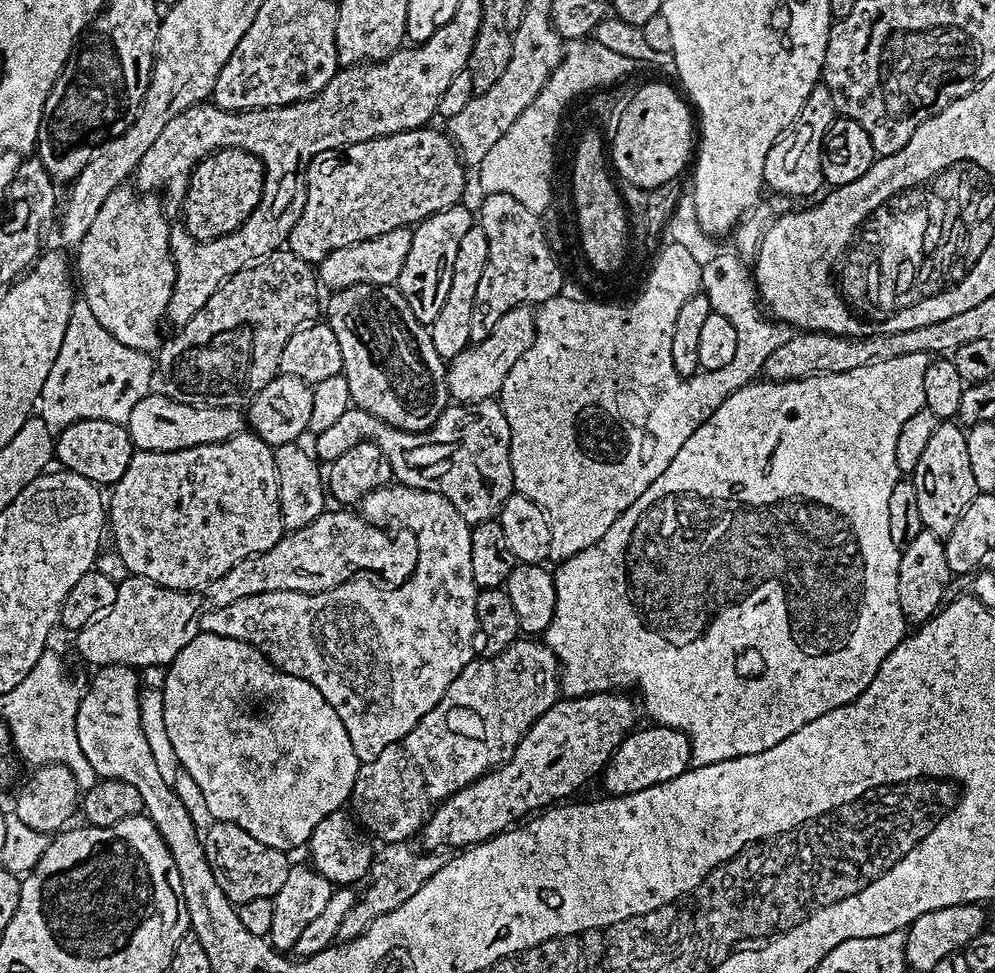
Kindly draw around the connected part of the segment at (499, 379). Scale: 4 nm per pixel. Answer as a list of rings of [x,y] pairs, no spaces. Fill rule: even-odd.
[[[531,307],[511,308],[506,314],[502,314],[502,318],[498,318],[498,326],[490,330],[486,339],[475,341],[447,365],[446,383],[449,397],[462,404],[493,399],[506,382],[506,374],[514,370],[514,362],[518,362],[518,358],[526,354],[535,333],[536,318]]]

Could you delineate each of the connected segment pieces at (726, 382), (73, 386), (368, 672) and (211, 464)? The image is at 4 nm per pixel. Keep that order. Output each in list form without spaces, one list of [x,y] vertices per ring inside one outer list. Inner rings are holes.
[[[729,250],[712,257],[709,261],[706,260],[702,265],[701,291],[710,299],[713,312],[729,318],[738,335],[738,352],[734,354],[733,360],[729,361],[729,365],[719,370],[703,371],[700,382],[696,385],[696,408],[708,408],[708,416],[712,416],[714,410],[730,393],[751,383],[763,371],[765,363],[760,360],[760,340],[768,344],[770,356],[794,335],[791,324],[774,321],[763,314],[757,302],[755,283],[749,269],[747,272],[743,263],[745,264],[745,261],[737,253]]]
[[[80,298],[72,305],[62,347],[40,391],[38,415],[53,434],[82,420],[127,425],[134,406],[151,393],[153,384],[153,359],[118,342]]]
[[[392,482],[366,494],[361,500],[360,510],[364,518],[374,524],[381,526],[395,524],[415,531],[419,542],[418,562],[416,569],[399,586],[379,588],[376,584],[367,584],[364,581],[367,579],[353,578],[347,584],[339,584],[337,588],[321,592],[320,594],[324,598],[324,607],[321,610],[324,614],[324,652],[320,652],[320,648],[312,648],[312,640],[308,640],[308,620],[228,620],[228,612],[220,612],[220,616],[209,616],[205,612],[204,617],[200,620],[200,631],[218,634],[226,638],[238,638],[242,642],[252,644],[255,648],[259,648],[281,672],[288,672],[291,676],[297,676],[313,684],[322,694],[322,698],[326,698],[326,702],[330,702],[330,706],[334,706],[334,714],[338,714],[338,718],[342,718],[342,726],[346,726],[346,734],[350,734],[354,754],[363,762],[373,760],[378,754],[382,754],[382,750],[386,750],[386,746],[398,742],[410,730],[414,730],[414,726],[418,726],[418,722],[423,716],[440,701],[442,694],[446,694],[450,682],[454,682],[454,678],[458,678],[460,671],[473,660],[472,647],[475,646],[476,640],[478,641],[478,629],[476,627],[476,594],[478,589],[474,582],[474,569],[470,567],[471,527],[464,521],[462,514],[458,514],[458,510],[454,510],[454,506],[450,506],[450,502],[446,498],[433,492],[417,492],[415,488]],[[288,632],[292,632],[292,636],[304,636],[304,648],[288,648],[288,644],[280,644],[280,648],[272,648],[272,640],[288,640]]]
[[[245,430],[231,436],[228,440],[216,441],[213,444],[190,446],[173,452],[141,452],[133,451],[130,466],[126,466],[126,474],[111,489],[112,500],[107,501],[106,516],[110,521],[110,538],[114,543],[114,551],[120,555],[122,562],[126,562],[129,573],[140,576],[149,584],[159,584],[161,588],[173,588],[179,592],[194,592],[197,588],[204,588],[210,582],[222,578],[226,570],[230,570],[238,562],[258,555],[259,552],[270,550],[286,534],[282,522],[282,510],[278,502],[278,470],[274,466],[274,449],[261,436],[251,430]]]

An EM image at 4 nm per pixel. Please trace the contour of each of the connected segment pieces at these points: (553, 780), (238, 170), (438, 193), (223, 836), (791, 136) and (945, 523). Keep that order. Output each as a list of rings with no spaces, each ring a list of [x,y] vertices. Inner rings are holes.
[[[619,691],[610,692],[592,692],[588,696],[574,696],[571,698],[557,699],[554,706],[550,706],[550,710],[546,710],[546,714],[542,714],[535,722],[534,726],[530,726],[530,730],[526,730],[526,734],[518,742],[518,746],[514,750],[514,754],[510,754],[508,761],[499,768],[492,769],[486,775],[478,777],[473,784],[467,784],[464,788],[455,792],[452,796],[447,796],[440,801],[435,808],[428,814],[427,820],[424,821],[422,827],[422,835],[424,834],[423,847],[428,850],[440,850],[436,848],[456,848],[452,850],[463,850],[471,848],[474,844],[481,844],[483,840],[489,840],[492,836],[498,836],[503,832],[509,831],[513,826],[519,825],[525,818],[531,817],[533,814],[539,813],[541,810],[555,805],[557,802],[567,801],[592,775],[603,773],[605,764],[614,754],[614,750],[624,741],[625,736],[633,731],[632,724],[632,704],[627,700],[627,695],[621,694]]]
[[[224,148],[205,156],[190,173],[192,181],[188,184],[188,193],[184,196],[184,224],[189,237],[196,242],[216,240],[240,225],[245,218],[258,206],[262,186],[264,185],[264,167],[256,156],[243,152],[241,148]]]
[[[425,126],[348,144],[344,148],[331,148],[313,156],[306,169],[306,206],[302,206],[302,214],[298,222],[294,222],[294,230],[290,230],[287,251],[303,260],[319,262],[334,250],[349,248],[351,244],[381,236],[395,228],[415,226],[428,216],[461,203],[466,168],[456,145],[443,131],[440,132]]]
[[[218,820],[209,825],[202,832],[206,862],[210,862],[214,882],[222,886],[222,894],[232,905],[238,906],[254,898],[272,898],[278,894],[278,890],[282,890],[290,867],[289,853],[285,849],[258,842],[258,838],[246,834],[246,830],[234,822]]]
[[[818,83],[806,102],[802,102],[802,110],[788,131],[782,133],[770,146],[770,154],[766,154],[764,163],[764,183],[773,188],[780,196],[812,196],[819,188],[825,187],[822,174],[822,142],[826,130],[838,118],[834,98],[830,98],[830,90],[824,83]]]
[[[941,422],[936,427],[910,479],[918,492],[918,510],[922,514],[924,531],[941,538],[948,536],[958,518],[962,518],[962,510],[966,510],[977,494],[970,470],[970,454],[966,454],[966,432],[959,423]]]

